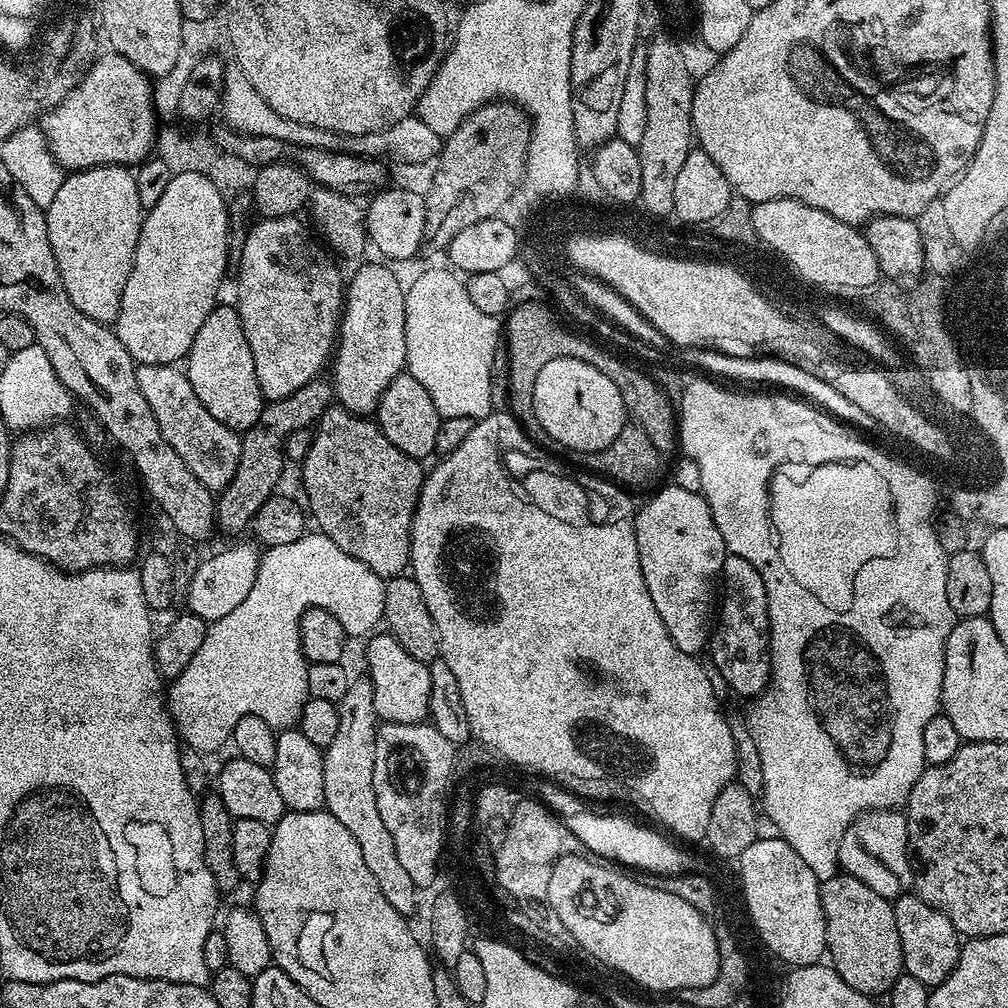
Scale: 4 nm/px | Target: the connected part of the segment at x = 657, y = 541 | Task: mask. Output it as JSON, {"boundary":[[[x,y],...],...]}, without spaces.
{"boundary":[[[675,486],[662,489],[653,500],[645,502],[644,509],[642,506],[637,511],[636,545],[640,555],[642,578],[646,578],[646,590],[650,590],[654,610],[658,610],[658,618],[662,618],[674,646],[678,646],[678,650],[683,652],[703,653],[709,647],[714,629],[714,601],[718,596],[718,577],[723,570],[724,558],[729,554],[703,495]]]}

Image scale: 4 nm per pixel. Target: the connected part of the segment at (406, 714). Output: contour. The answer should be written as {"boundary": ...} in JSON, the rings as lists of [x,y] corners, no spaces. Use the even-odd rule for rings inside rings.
{"boundary":[[[380,631],[367,641],[368,648],[365,654],[366,676],[372,681],[377,721],[385,724],[418,724],[427,721],[430,702],[428,665],[406,654],[406,650],[402,650],[402,642],[398,642],[398,638],[394,638],[391,632]]]}

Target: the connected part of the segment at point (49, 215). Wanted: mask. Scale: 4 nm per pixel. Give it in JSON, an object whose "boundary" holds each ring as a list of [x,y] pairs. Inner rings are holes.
{"boundary":[[[100,164],[97,168],[82,168],[65,175],[44,217],[62,286],[66,286],[70,302],[86,318],[115,325],[145,215],[138,202],[138,186],[131,167]]]}

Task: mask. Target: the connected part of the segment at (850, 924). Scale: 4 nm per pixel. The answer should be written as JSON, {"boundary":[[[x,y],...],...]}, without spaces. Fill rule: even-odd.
{"boundary":[[[838,874],[834,878],[823,881],[820,886],[822,910],[826,918],[826,949],[830,967],[846,982],[846,986],[854,986],[863,996],[883,997],[894,986],[894,982],[904,972],[904,955],[902,942],[898,938],[898,922],[894,922],[893,901],[882,898],[875,890],[870,890],[866,882],[858,882],[858,878],[847,874]]]}

